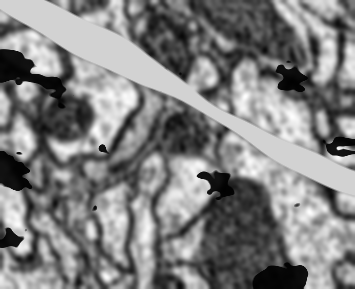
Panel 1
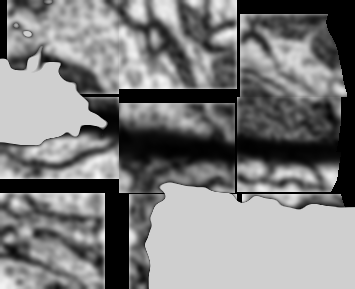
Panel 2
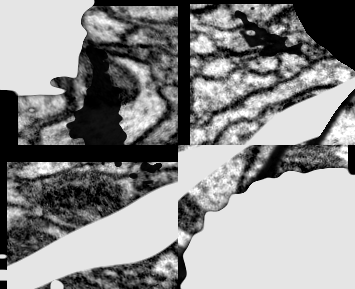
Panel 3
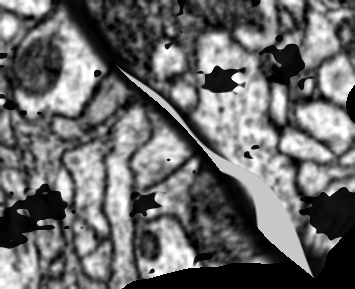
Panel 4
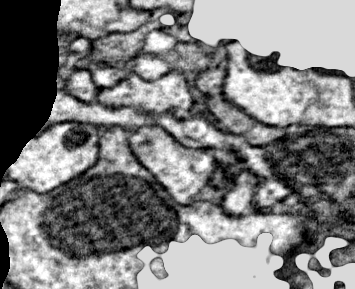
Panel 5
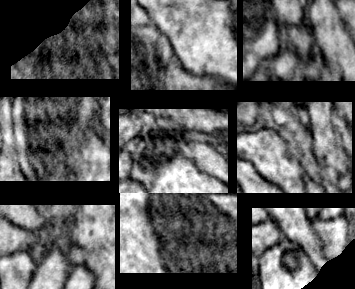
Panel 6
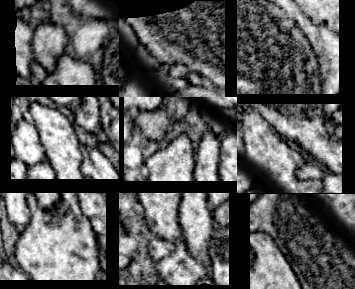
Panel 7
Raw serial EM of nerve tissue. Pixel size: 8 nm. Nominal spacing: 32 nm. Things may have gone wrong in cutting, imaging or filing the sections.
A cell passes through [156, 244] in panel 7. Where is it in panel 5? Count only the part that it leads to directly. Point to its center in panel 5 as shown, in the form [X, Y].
[106, 78]

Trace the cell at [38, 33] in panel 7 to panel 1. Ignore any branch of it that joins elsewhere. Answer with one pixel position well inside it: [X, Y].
[0, 102]

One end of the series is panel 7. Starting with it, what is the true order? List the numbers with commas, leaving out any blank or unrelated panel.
7, 2, 6, 1, 4, 3, 5

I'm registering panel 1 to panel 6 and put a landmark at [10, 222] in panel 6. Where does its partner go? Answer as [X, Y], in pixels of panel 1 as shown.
[344, 55]

